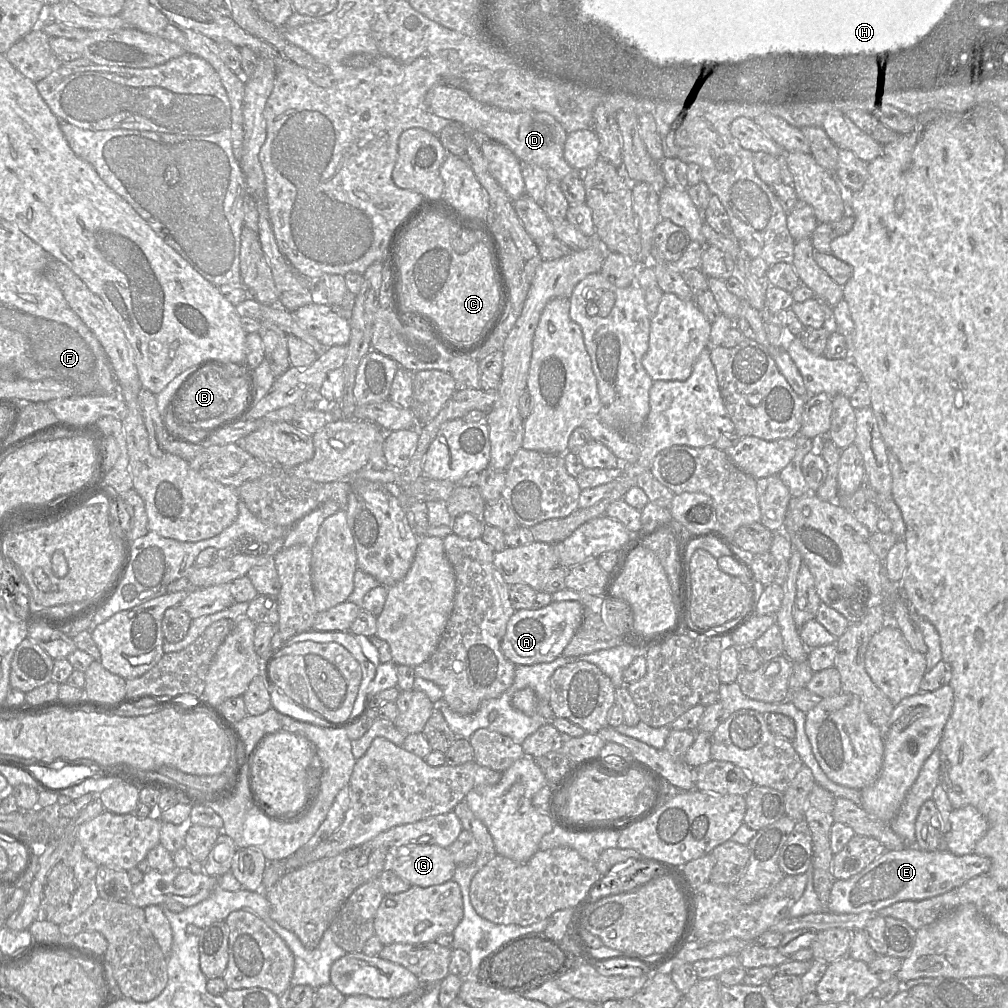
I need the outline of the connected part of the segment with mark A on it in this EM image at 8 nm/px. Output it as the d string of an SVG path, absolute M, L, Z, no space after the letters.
M552 601L543 608L517 610L508 621L501 650L516 666L552 662L563 654L582 621L583 606L578 601Z

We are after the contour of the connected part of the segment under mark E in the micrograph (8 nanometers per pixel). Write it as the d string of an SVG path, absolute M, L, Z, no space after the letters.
M917 846L888 850L861 872L846 880L835 880L828 903L828 911L836 914L877 911L896 902L923 900L956 888L966 881L987 874L990 859L970 853L955 855L948 851L924 851Z

